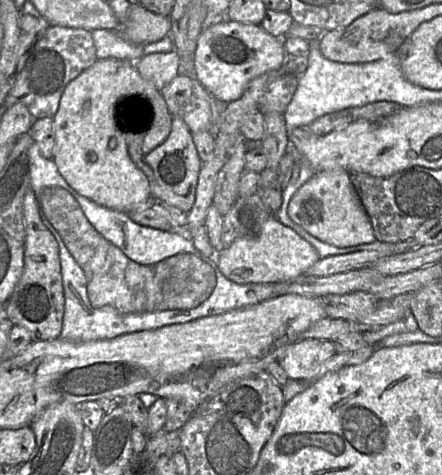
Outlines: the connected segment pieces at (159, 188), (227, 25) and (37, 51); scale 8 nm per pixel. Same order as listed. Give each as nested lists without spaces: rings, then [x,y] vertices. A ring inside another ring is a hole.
[[[172,116],[168,138],[151,152],[145,154],[135,143],[128,143],[128,153],[136,166],[144,172],[150,183],[151,197],[189,213],[194,201],[198,176],[203,165],[197,153],[188,125],[177,116]]]
[[[225,19],[207,25],[201,31],[195,52],[195,78],[217,100],[232,102],[242,96],[250,81],[268,71],[280,69],[286,55],[284,38],[269,34],[260,25]]]
[[[51,25],[32,47],[27,61],[9,91],[4,109],[16,103],[27,106],[34,119],[53,117],[67,84],[97,60],[92,32],[83,28]]]

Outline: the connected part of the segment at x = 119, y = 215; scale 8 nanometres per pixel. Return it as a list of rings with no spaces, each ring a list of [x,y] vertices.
[[[35,141],[28,150],[28,157],[30,188],[35,194],[41,219],[59,246],[65,298],[60,338],[78,342],[111,339],[126,333],[152,330],[225,313],[282,295],[280,289],[285,282],[233,282],[219,270],[217,256],[203,255],[182,232],[140,225],[128,213],[104,207],[80,195],[60,174],[54,160],[41,154]]]

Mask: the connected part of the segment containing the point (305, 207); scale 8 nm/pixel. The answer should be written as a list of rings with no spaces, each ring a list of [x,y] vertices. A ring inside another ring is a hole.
[[[342,169],[315,173],[292,197],[287,214],[314,237],[337,247],[377,240],[369,216],[350,180],[350,173]]]

